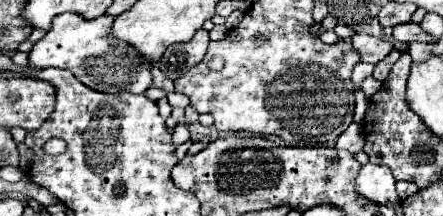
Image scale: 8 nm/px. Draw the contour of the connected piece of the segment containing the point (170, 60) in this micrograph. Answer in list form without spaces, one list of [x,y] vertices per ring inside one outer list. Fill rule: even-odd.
[[[197,30],[195,36],[189,42],[181,44],[171,44],[161,60],[157,62],[157,68],[169,78],[177,80],[185,72],[189,72],[195,64],[199,64],[207,52],[209,46],[209,32]]]

